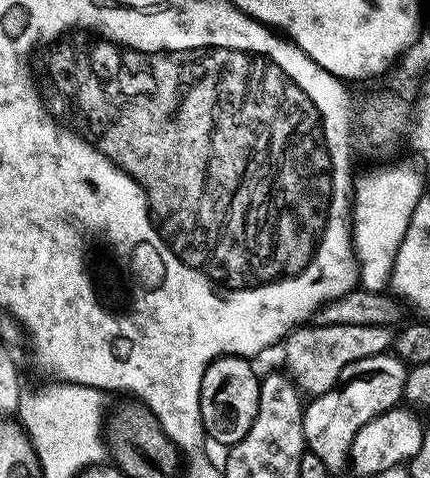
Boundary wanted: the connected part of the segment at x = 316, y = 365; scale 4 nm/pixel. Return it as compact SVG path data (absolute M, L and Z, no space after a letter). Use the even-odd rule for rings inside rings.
M306 324L298 327L283 342L283 357L305 357L305 383L300 381L296 387L310 398L323 395L337 382L343 367L359 359L386 352L391 345L391 333L384 325L367 327L347 327L346 325Z

